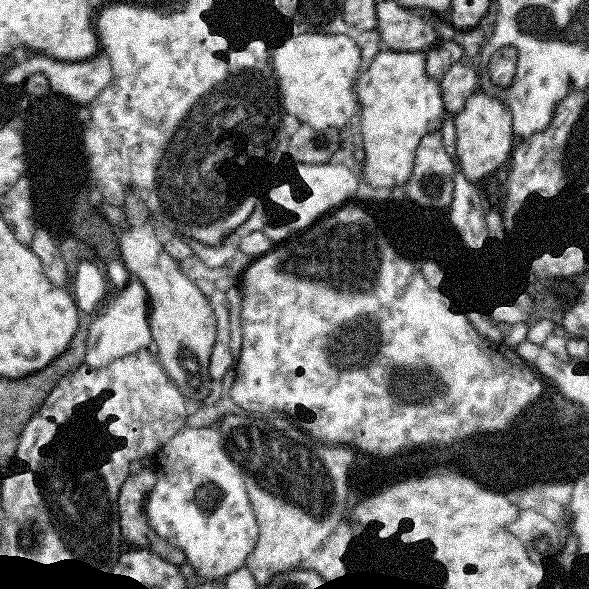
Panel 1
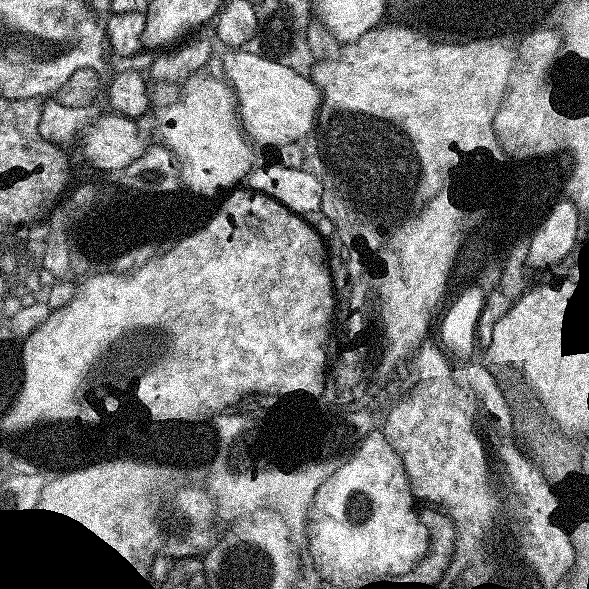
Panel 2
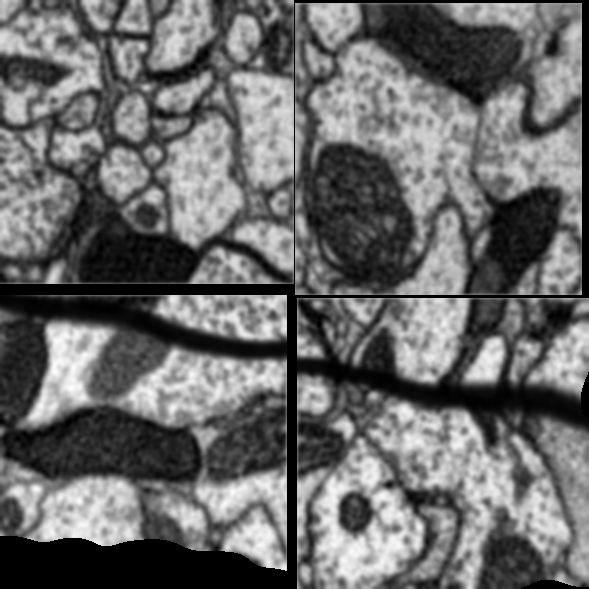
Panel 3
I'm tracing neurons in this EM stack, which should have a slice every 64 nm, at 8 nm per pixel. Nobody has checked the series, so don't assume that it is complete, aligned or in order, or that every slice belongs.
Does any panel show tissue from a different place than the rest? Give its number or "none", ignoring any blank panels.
none

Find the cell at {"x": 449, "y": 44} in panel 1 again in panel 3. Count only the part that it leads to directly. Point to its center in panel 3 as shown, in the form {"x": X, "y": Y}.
{"x": 168, "y": 128}

